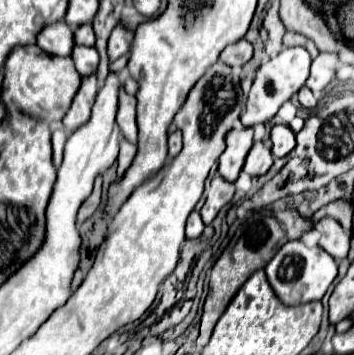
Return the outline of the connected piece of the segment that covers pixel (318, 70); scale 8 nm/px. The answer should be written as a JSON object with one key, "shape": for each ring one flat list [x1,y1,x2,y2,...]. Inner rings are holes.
{"shape":[[320,53,312,61,312,71,310,71,310,77,306,81,308,89,312,93,320,93,334,79,336,65,338,65,338,57,334,53]]}

